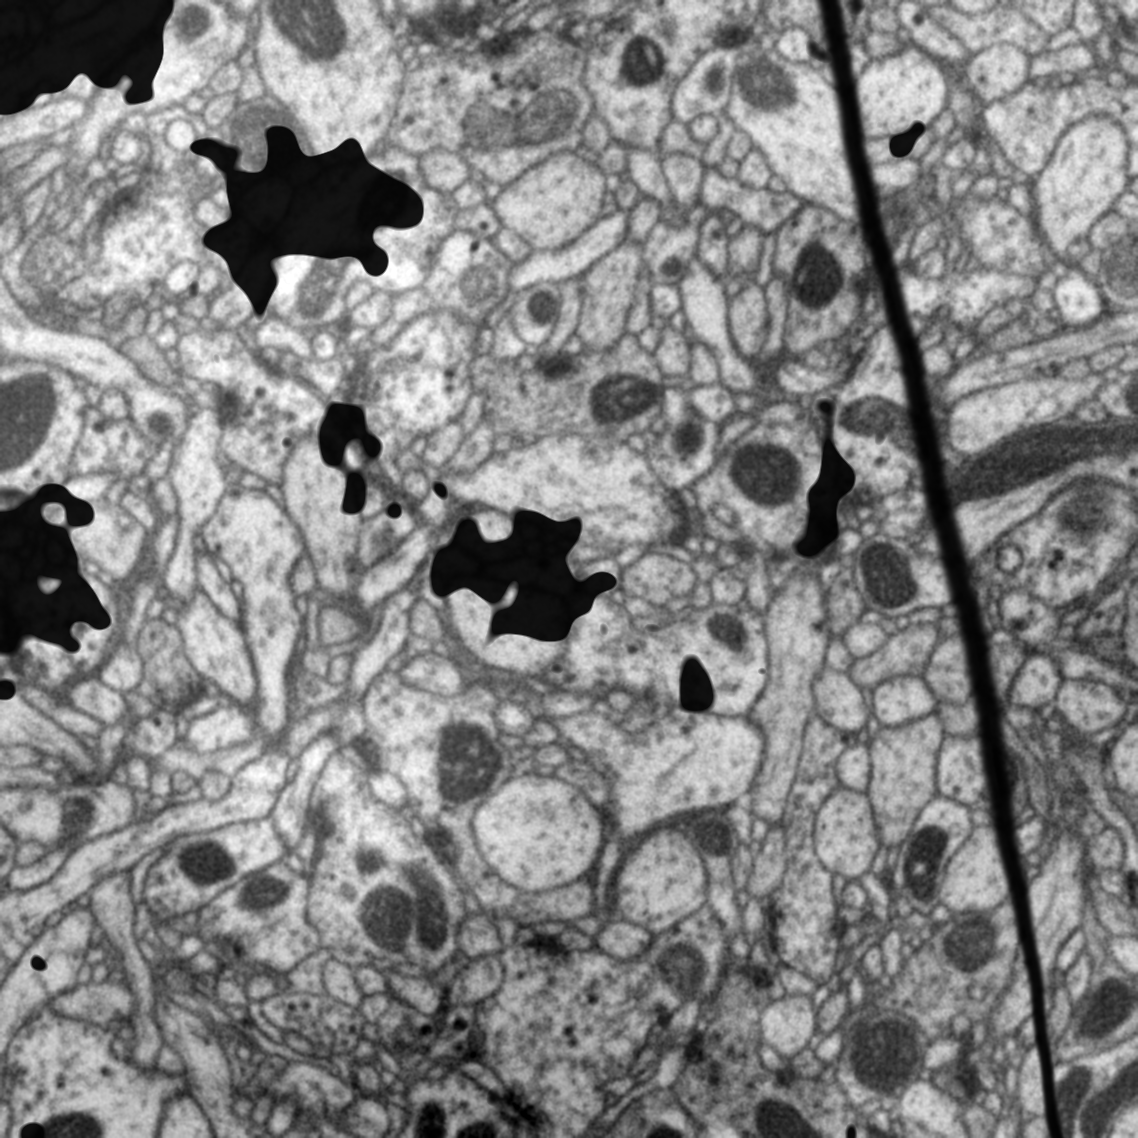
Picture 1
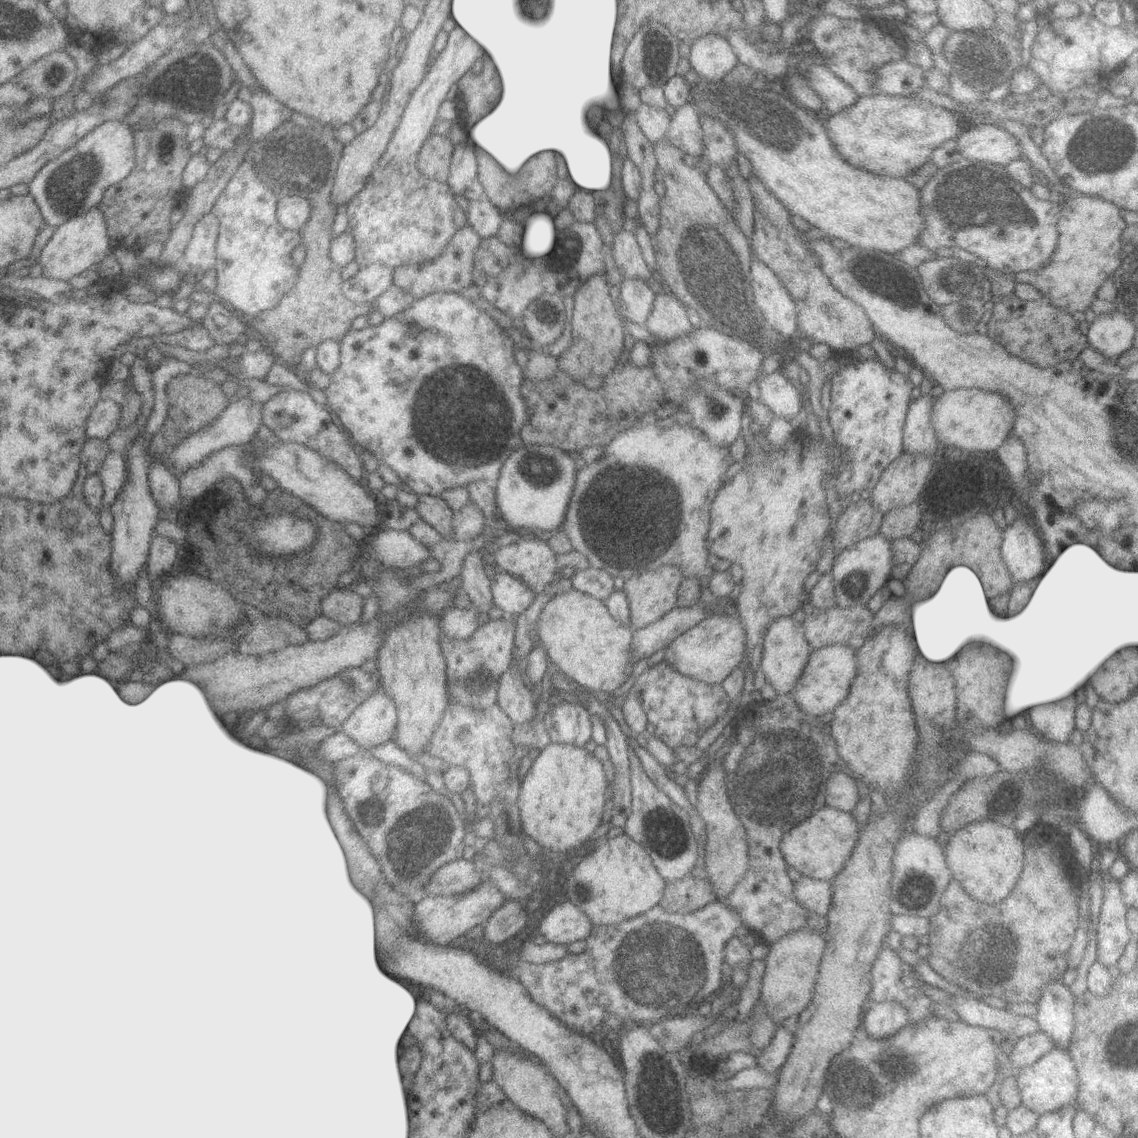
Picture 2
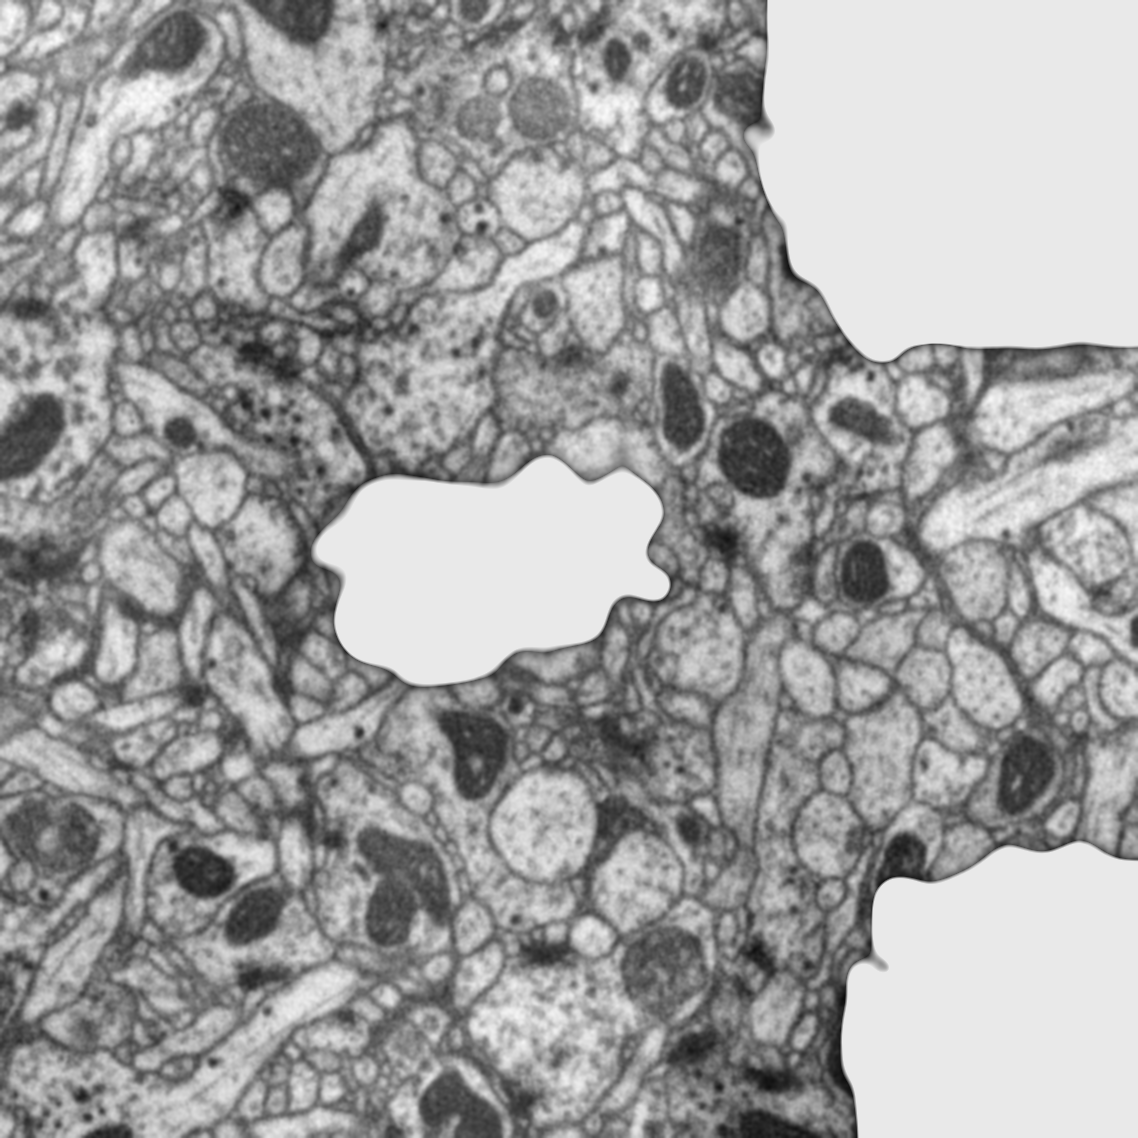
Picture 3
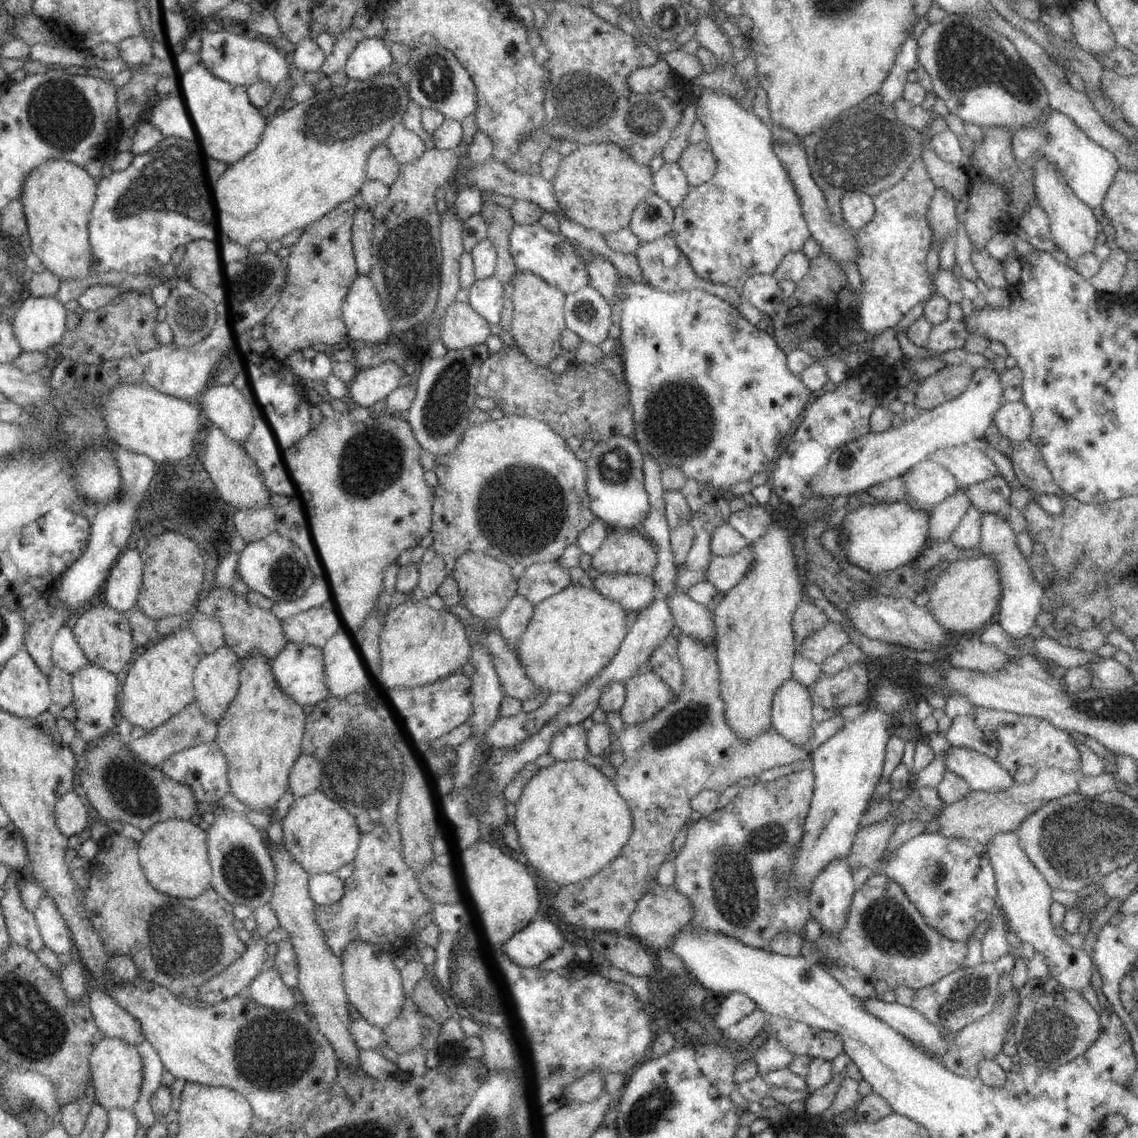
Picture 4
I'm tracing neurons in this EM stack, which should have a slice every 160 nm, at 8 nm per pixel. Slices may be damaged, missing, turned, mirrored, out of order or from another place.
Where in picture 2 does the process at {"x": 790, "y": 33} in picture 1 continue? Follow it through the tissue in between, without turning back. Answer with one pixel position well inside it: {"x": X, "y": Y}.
{"x": 710, "y": 57}

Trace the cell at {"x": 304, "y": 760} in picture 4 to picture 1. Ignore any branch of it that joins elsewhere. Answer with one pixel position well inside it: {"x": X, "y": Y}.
{"x": 852, "y": 769}

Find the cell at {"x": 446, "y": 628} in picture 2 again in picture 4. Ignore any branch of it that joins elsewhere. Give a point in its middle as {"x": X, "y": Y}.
{"x": 687, "y": 748}

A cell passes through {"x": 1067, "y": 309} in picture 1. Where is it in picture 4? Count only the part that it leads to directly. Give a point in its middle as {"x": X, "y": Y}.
{"x": 39, "y": 324}

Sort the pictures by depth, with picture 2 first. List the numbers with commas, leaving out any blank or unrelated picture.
2, 4, 3, 1

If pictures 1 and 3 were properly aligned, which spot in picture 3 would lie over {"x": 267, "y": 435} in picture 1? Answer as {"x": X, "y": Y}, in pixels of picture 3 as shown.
{"x": 286, "y": 439}

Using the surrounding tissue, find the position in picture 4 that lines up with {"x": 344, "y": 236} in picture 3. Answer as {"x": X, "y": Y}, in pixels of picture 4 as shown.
{"x": 790, "y": 237}

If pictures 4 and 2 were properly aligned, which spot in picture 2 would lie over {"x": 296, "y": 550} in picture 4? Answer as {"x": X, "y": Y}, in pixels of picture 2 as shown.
{"x": 855, "y": 549}

